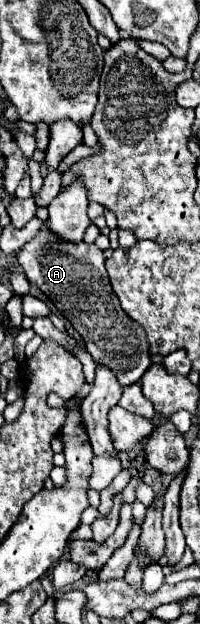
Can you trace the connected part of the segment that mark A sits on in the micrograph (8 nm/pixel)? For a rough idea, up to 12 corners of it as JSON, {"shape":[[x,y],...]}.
{"shape":[[44,223],[18,263],[122,387],[152,365],[102,249]]}

